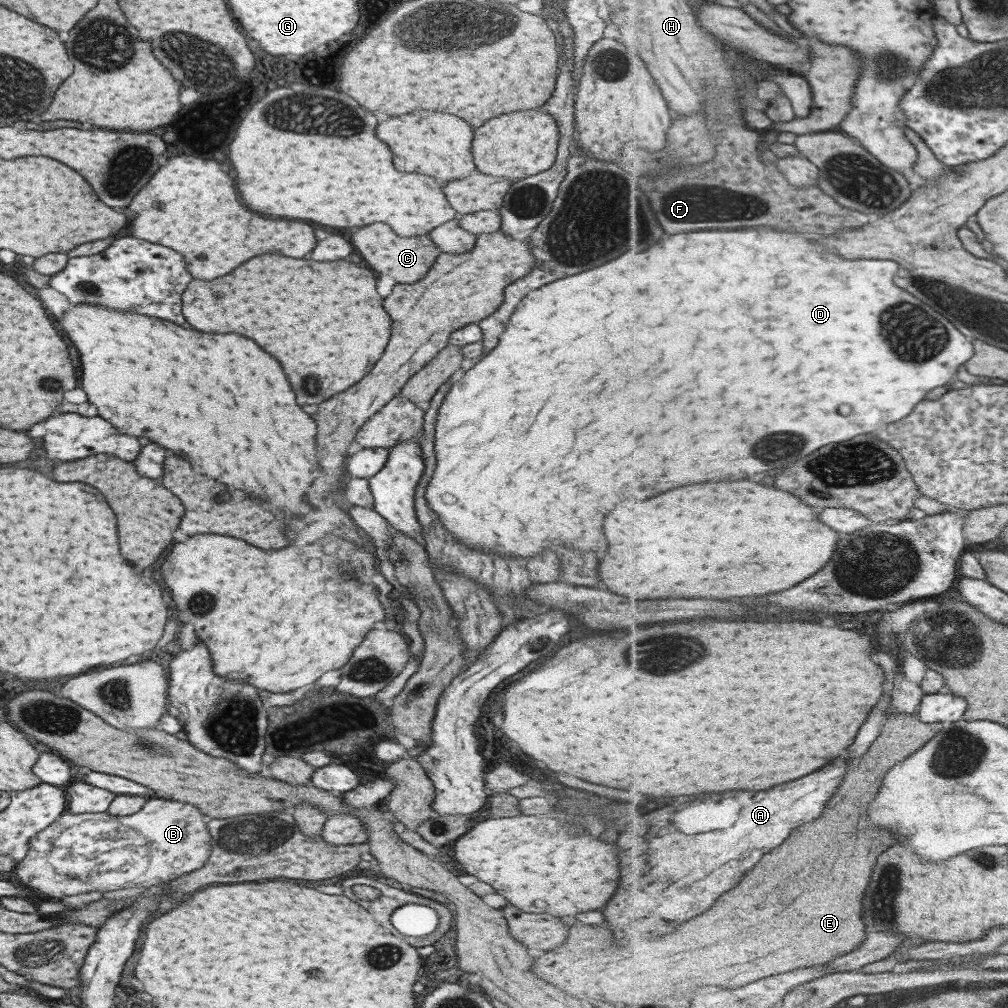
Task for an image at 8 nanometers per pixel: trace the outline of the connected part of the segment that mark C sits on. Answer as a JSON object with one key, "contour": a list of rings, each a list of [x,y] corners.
{"contour":[[[371,224],[371,226],[359,228],[357,232],[351,234],[349,240],[351,240],[353,248],[361,254],[361,258],[375,272],[395,276],[395,282],[401,282],[401,284],[411,284],[411,282],[417,282],[419,278],[423,278],[425,272],[429,270],[429,266],[433,264],[435,256],[439,254],[439,250],[433,246],[433,242],[427,236],[399,238],[385,224]]]}

